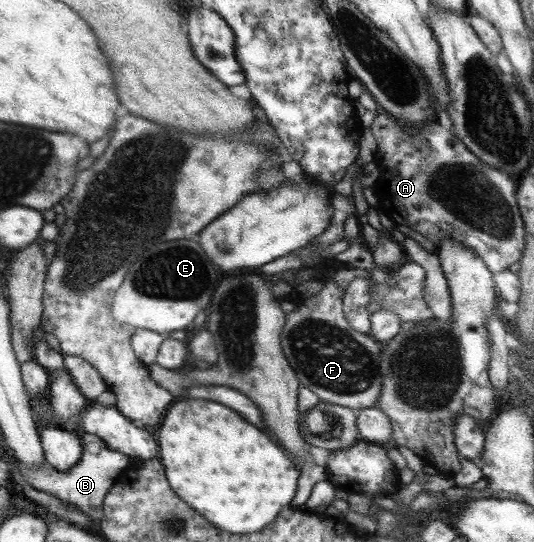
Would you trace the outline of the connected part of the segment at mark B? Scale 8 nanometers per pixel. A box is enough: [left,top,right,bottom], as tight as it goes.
[17,433,130,526]

